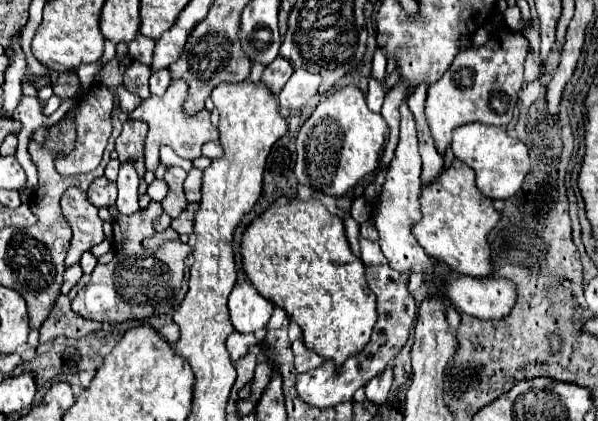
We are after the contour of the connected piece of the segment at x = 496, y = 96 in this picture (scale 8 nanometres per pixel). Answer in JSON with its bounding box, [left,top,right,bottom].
[425,18,529,154]

